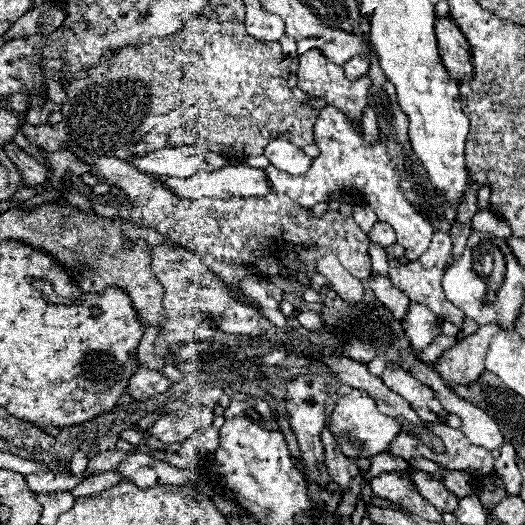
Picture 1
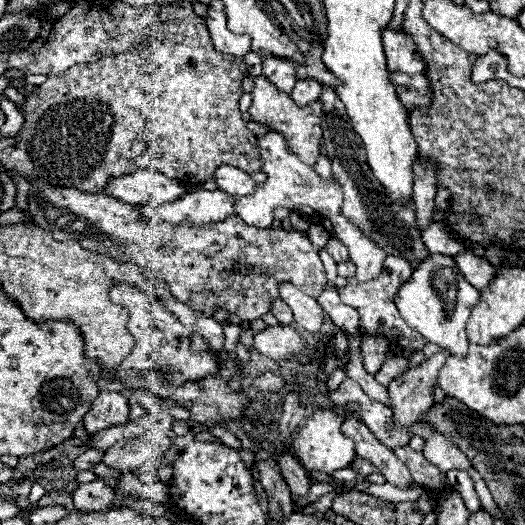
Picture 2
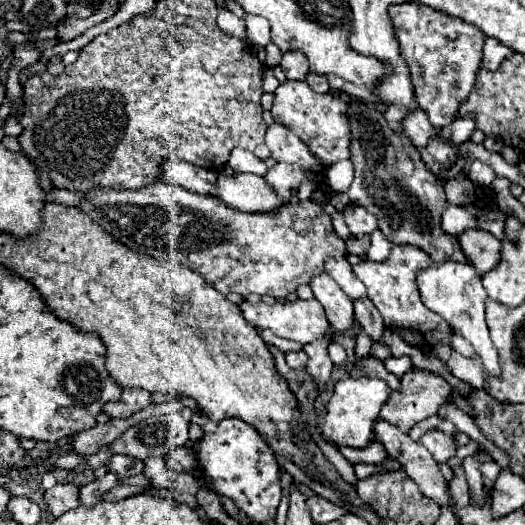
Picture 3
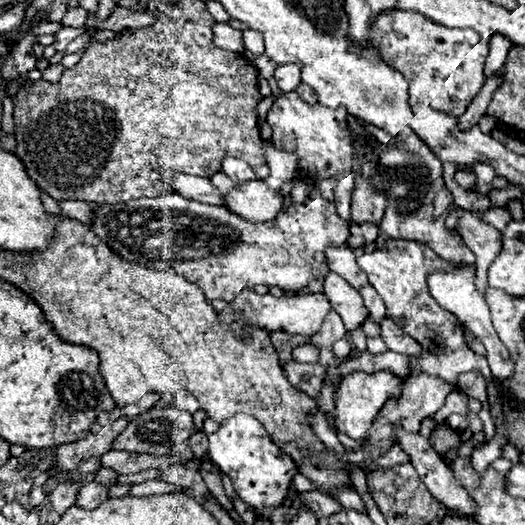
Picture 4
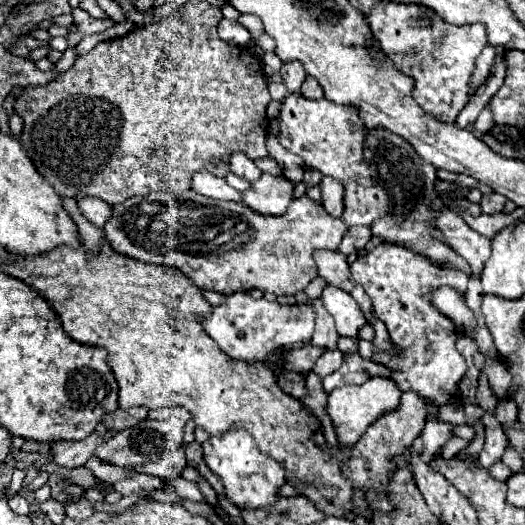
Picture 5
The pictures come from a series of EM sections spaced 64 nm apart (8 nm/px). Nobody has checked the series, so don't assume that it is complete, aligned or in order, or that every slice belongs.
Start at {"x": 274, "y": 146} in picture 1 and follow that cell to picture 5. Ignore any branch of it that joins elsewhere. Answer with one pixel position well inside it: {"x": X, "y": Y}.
{"x": 241, "y": 165}

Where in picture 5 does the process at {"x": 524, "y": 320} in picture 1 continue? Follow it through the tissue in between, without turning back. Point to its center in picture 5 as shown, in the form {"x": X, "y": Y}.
{"x": 520, "y": 254}

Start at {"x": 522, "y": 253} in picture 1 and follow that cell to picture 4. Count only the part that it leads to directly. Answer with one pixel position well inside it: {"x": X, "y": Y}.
{"x": 484, "y": 241}

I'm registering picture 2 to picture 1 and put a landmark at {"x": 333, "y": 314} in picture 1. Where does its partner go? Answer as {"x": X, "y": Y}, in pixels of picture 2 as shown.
{"x": 289, "y": 336}

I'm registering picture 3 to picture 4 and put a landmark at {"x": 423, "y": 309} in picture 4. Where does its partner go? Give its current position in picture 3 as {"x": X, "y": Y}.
{"x": 417, "y": 316}

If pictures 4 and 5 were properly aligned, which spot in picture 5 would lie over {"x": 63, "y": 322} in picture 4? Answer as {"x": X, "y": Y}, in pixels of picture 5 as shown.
{"x": 69, "y": 315}

